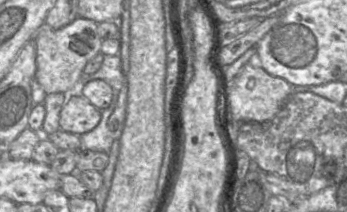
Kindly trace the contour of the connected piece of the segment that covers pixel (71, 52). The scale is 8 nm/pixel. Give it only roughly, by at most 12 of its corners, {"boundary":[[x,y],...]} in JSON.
{"boundary":[[78,16],[41,28],[35,80],[46,94],[78,91],[103,39]]}

